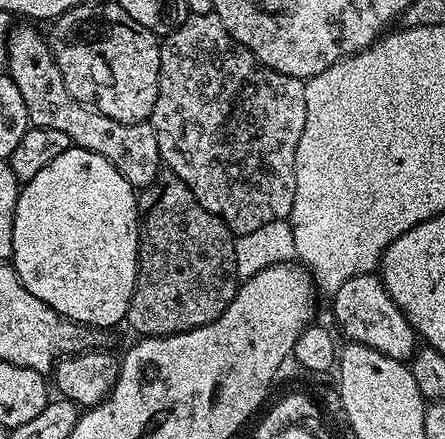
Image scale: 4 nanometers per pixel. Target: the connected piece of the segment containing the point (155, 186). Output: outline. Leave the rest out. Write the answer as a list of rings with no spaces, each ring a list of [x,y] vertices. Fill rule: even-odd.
[[[162,171],[161,175],[155,178],[153,184],[147,185],[146,188],[140,189],[139,192],[139,243],[137,245],[137,281],[133,297],[129,303],[129,314],[127,324],[130,324],[135,331],[141,332],[142,337],[152,338],[155,336],[174,336],[180,332],[190,332],[196,328],[207,326],[215,322],[231,306],[239,287],[239,277],[237,275],[237,259],[235,258],[235,236],[230,232],[220,218],[215,214],[208,212],[202,204],[191,194],[191,190],[176,174],[171,171]]]

